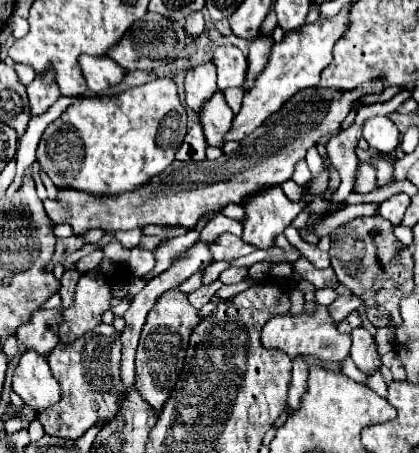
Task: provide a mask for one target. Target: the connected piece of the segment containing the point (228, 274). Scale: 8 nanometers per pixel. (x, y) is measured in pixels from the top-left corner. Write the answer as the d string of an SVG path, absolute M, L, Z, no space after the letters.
M227 267L223 273L221 273L221 283L225 285L231 285L231 283L239 283L239 281L245 281L249 277L247 273L247 267Z

